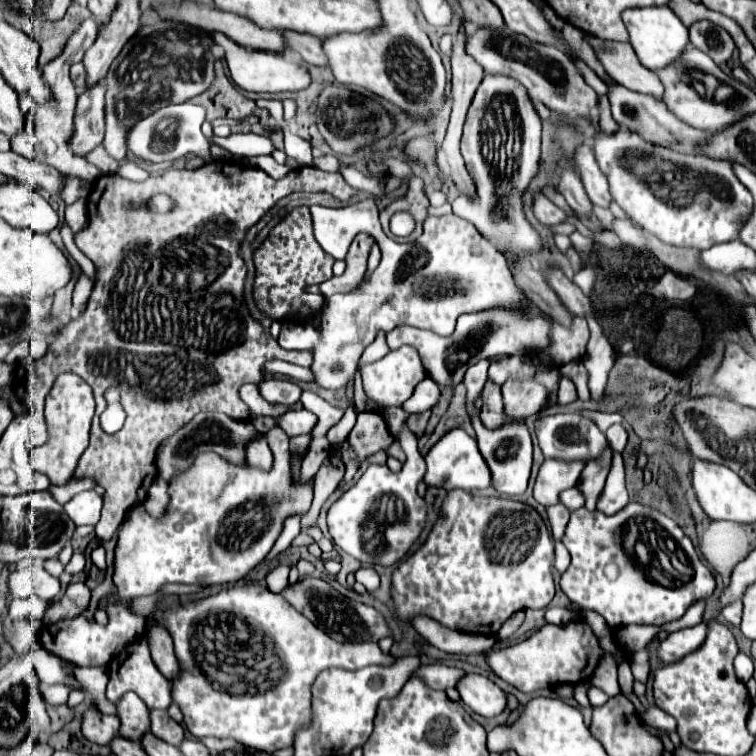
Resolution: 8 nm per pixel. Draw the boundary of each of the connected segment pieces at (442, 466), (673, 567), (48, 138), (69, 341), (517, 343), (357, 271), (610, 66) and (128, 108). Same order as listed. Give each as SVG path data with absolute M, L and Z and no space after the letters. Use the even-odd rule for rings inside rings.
M452 429L446 433L426 455L426 477L424 483L428 487L442 487L446 491L452 489L464 489L464 491L474 491L474 489L486 489L490 487L490 471L488 465L484 463L476 439L472 439L466 431L462 429Z
M628 503L610 517L584 507L572 511L564 545L572 555L572 563L562 575L562 591L580 609L600 613L612 629L626 625L662 627L680 619L694 601L710 597L716 587L712 573L700 561L682 527L658 509L640 503ZM630 529L642 533L642 543L658 543L656 561L640 563L634 553L626 553L624 535Z
M86 19L80 23L80 27L68 37L62 53L52 59L50 63L44 65L44 79L48 81L50 89L52 89L52 97L54 101L46 107L46 105L40 105L36 109L32 109L28 115L26 115L26 127L22 133L14 135L12 137L12 151L28 157L28 159L36 159L36 161L42 161L42 163L48 163L52 167L56 167L62 175L68 175L68 177L78 177L78 179L84 179L88 183L94 183L102 171L90 163L86 157L80 157L72 151L72 147L68 147L70 139L72 139L72 131L74 131L74 107L76 107L76 87L70 79L70 65L82 61L84 53L92 47L92 43L96 41L96 23L94 19Z
M218 159L218 161L210 161L206 165L202 165L200 169L194 169L194 171L186 171L186 169L166 169L162 175L158 177L148 177L146 181L142 183L134 183L134 181L128 181L128 179L122 179L118 175L106 175L106 177L100 177L94 185L92 185L92 191L88 195L88 227L84 231L80 231L74 241L78 245L78 249L94 261L96 265L96 285L92 289L92 295L90 295L90 301L86 305L86 311L76 319L76 321L70 321L60 337L50 345L50 351L46 357L34 361L30 367L28 367L28 375L26 375L26 385L28 385L28 393L32 393L32 401L44 401L44 397L48 395L48 383L54 383L56 375L60 373L76 373L80 375L94 391L94 397L96 397L96 415L94 415L94 421L92 421L92 433L90 433L90 445L88 449L84 451L84 455L80 457L78 461L78 467L76 467L76 473L74 477L92 477L106 493L104 493L104 507L102 507L102 517L96 525L96 537L100 541L110 541L116 533L116 529L120 527L120 523L124 521L126 517L126 511L136 505L136 503L142 503L146 499L146 493L148 493L148 487L150 483L154 481L156 477L156 463L154 463L154 453L158 449L158 445L170 437L172 433L176 433L178 427L184 427L196 413L200 411L220 411L220 413L226 413L234 419L248 419L250 411L248 407L240 401L238 397L238 389L240 385L244 383L258 383L262 381L262 365L268 361L268 359L284 359L284 361L290 361L290 363L302 363L302 367L310 367L312 363L312 355L308 351L286 351L278 345L278 341L266 333L266 329L262 327L260 321L256 321L246 303L244 301L244 279L246 279L246 265L240 257L240 245L242 245L242 239L246 237L248 229L254 227L282 197L290 195L290 193L296 193L296 191L314 191L314 193L330 193L334 195L338 201L348 201L352 197L356 197L356 191L352 187L346 185L346 181L342 179L340 173L326 173L326 171L320 171L316 167L298 167L294 171L290 171L284 179L276 181L272 177L268 177L262 169L256 169L256 167L250 167L250 165L242 165L242 163L234 163L234 161L226 161L226 159ZM154 193L170 193L170 197L176 201L176 207L172 213L168 215L152 215L144 209L140 211L126 211L122 207L124 201L146 201L150 199ZM108 387L118 387L122 391L122 405L126 409L126 423L124 427L114 433L114 435L106 435L102 429L100 429L100 413L106 409L106 401L104 401L104 391Z
M494 307L468 315L460 315L456 323L456 331L448 337L440 337L430 331L420 331L412 327L398 327L386 335L386 343L390 349L398 349L402 345L414 345L422 357L424 369L438 385L456 387L466 369L480 359L490 359L496 355L524 355L532 351L540 351L550 347L550 321L546 315L532 315L526 309L506 309Z
M366 233L356 235L345 258L346 271L344 271L344 275L332 277L332 279L320 283L320 293L326 299L332 297L334 293L348 293L358 287L358 283L362 281L362 277L366 273L366 261L368 261L368 253L370 253L372 243L374 243L372 235L366 235Z
M588 37L588 39L590 39L590 45L594 47L598 59L602 61L606 73L616 83L628 87L630 91L652 95L656 101L662 101L664 85L660 83L656 73L652 73L644 65L640 65L640 61L636 59L636 53L632 51L632 45L604 41L598 37Z
M160 19L156 23L140 27L136 35L122 47L120 55L112 61L112 67L106 75L106 137L102 141L116 161L124 159L128 131L140 119L144 119L144 115L152 115L152 111L158 111L160 107L166 107L170 103L184 103L210 89L210 85L214 83L216 63L212 45L214 41L210 33L184 23ZM180 39L182 43L186 43L186 47L200 47L200 53L184 57L180 53Z

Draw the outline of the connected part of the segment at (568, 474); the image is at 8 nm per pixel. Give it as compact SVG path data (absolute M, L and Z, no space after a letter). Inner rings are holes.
M546 459L540 467L536 485L534 485L534 499L540 505L556 505L560 503L560 491L576 487L580 479L580 471L586 467L586 461L558 461Z

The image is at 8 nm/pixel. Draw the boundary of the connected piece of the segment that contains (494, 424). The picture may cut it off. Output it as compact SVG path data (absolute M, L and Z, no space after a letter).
M490 381L484 385L484 409L482 409L480 419L482 419L484 427L488 427L488 429L500 429L506 423L520 421L510 415L504 415L504 401L500 395L500 387Z

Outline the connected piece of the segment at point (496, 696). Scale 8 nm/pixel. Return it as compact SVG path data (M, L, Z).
M466 675L458 683L462 703L474 713L484 717L496 717L506 709L506 693L482 675Z

